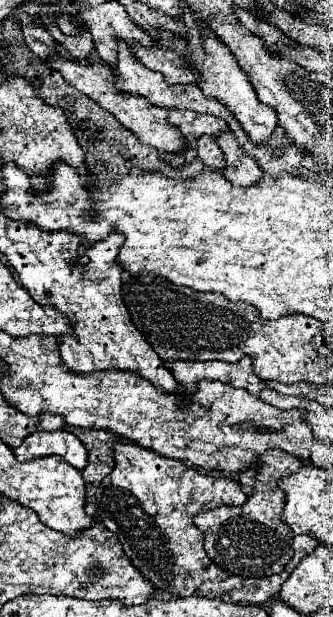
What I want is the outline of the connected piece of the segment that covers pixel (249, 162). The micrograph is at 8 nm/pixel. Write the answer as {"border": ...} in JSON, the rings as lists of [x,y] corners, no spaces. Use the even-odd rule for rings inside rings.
{"border":[[[230,129],[214,135],[214,141],[224,151],[224,157],[228,161],[226,179],[230,179],[232,185],[258,183],[258,179],[262,177],[262,167],[258,165],[258,161],[254,157],[248,157],[242,151],[242,147],[238,145],[238,141],[234,139],[234,135],[232,135]]]}

